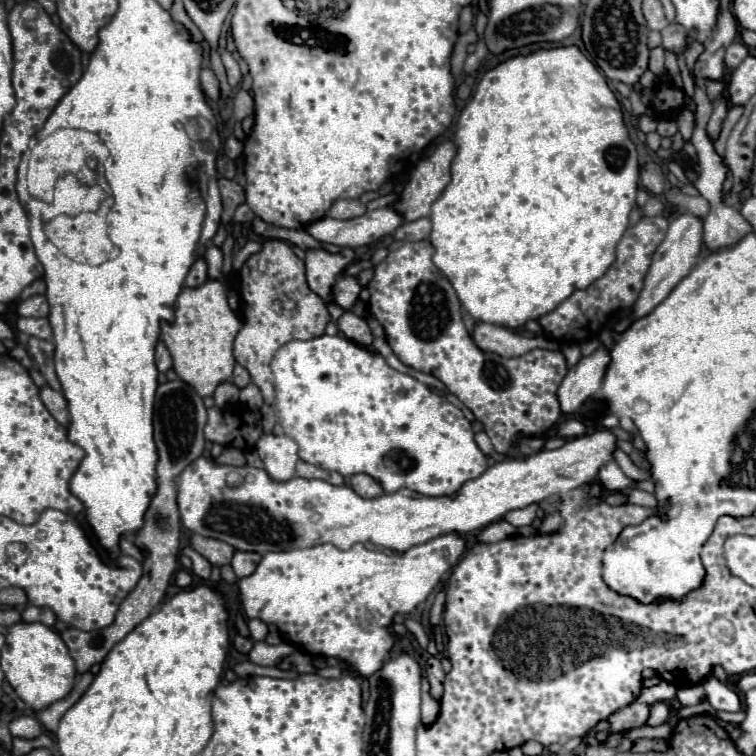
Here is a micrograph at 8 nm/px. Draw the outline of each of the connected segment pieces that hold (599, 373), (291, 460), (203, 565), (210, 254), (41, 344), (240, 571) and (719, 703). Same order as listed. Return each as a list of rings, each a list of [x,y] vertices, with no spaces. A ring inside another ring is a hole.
[[[599,345],[593,355],[583,357],[569,369],[557,391],[563,413],[577,411],[579,405],[601,387],[603,375],[607,373],[607,363],[611,363],[611,355],[607,355],[607,347]]]
[[[263,433],[255,445],[261,461],[265,463],[265,471],[269,473],[271,479],[275,481],[287,481],[295,475],[295,463],[299,461],[299,455],[297,455],[297,443],[287,437],[287,435],[275,435],[275,433]]]
[[[187,546],[182,550],[183,555],[187,555],[192,561],[192,571],[200,579],[208,581],[210,579],[212,565],[192,547]]]
[[[209,245],[205,251],[205,261],[207,261],[207,273],[211,279],[219,279],[221,277],[221,265],[223,265],[223,253],[219,247]]]
[[[31,337],[29,343],[27,343],[27,349],[35,361],[35,365],[39,367],[39,371],[43,373],[47,385],[55,391],[61,391],[61,385],[59,385],[59,379],[55,375],[55,369],[53,369],[53,349],[55,345],[51,341],[43,341],[43,339],[35,339]]]
[[[237,551],[233,555],[233,561],[231,561],[231,567],[235,571],[235,575],[239,579],[251,575],[251,571],[255,571],[255,567],[259,565],[259,559],[261,555],[259,553],[245,553],[245,551]]]
[[[713,675],[703,683],[705,693],[707,693],[707,701],[711,703],[711,707],[715,711],[729,711],[729,713],[737,713],[741,711],[741,701],[739,695],[729,687],[719,683]]]

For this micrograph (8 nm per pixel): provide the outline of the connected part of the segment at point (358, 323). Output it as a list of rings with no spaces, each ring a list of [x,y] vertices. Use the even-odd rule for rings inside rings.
[[[351,311],[343,313],[343,317],[337,321],[337,327],[353,343],[359,343],[363,347],[369,347],[373,343],[373,335],[371,335],[371,329],[365,323],[365,319],[353,315]]]

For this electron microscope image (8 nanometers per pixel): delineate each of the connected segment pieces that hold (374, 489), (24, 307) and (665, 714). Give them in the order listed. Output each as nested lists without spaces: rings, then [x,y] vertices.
[[[365,473],[353,475],[353,477],[351,477],[351,487],[353,487],[353,491],[355,491],[357,495],[367,497],[367,499],[379,497],[379,495],[383,493],[381,485],[379,485],[373,477],[369,477],[369,475],[365,475]]]
[[[33,295],[27,301],[19,303],[17,307],[19,317],[47,317],[49,315],[49,305],[45,295]]]
[[[655,703],[651,709],[651,717],[649,717],[649,725],[661,725],[661,723],[677,723],[675,713],[671,711],[669,703]]]

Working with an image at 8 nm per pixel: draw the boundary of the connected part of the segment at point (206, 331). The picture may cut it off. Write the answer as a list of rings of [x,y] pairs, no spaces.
[[[209,279],[205,285],[201,285],[197,289],[183,287],[183,291],[175,303],[175,321],[161,325],[161,339],[173,357],[173,369],[179,375],[179,379],[185,381],[187,385],[191,385],[201,397],[211,397],[213,391],[217,389],[217,385],[231,381],[231,377],[233,377],[233,367],[235,367],[233,341],[235,341],[235,335],[239,333],[239,329],[241,329],[241,321],[227,305],[225,287],[221,285],[221,281]]]

